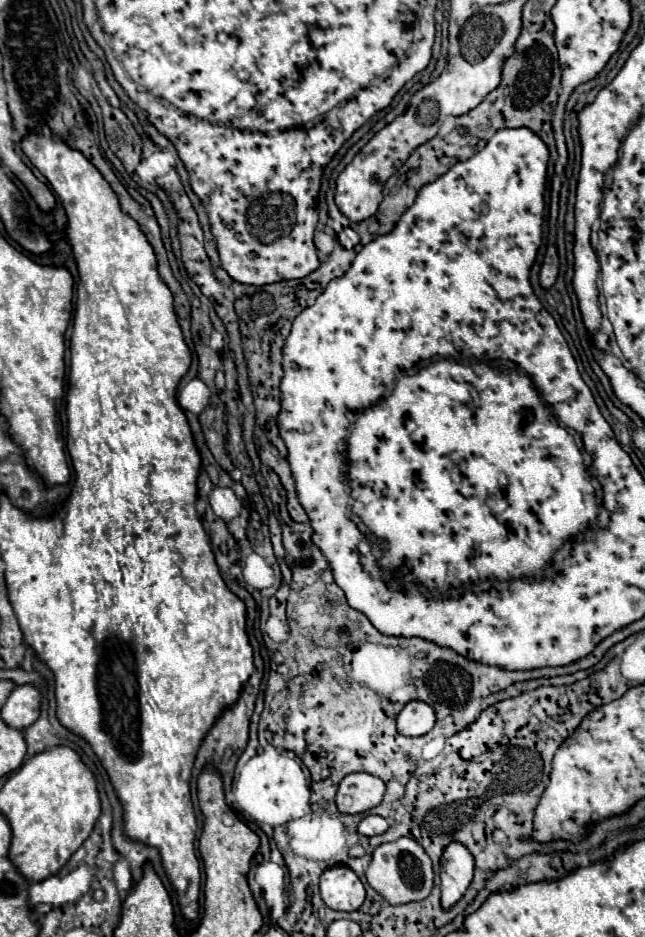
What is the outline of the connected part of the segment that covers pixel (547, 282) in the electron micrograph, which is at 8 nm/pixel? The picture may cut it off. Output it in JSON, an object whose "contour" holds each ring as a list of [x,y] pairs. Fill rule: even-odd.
{"contour":[[[552,248],[552,250],[546,250],[544,264],[540,268],[540,284],[542,284],[542,288],[550,288],[556,282],[556,276],[558,276],[558,254]]]}

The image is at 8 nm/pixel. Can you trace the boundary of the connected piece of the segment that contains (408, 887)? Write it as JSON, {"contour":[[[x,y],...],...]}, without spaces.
{"contour":[[[398,838],[394,842],[380,844],[374,850],[372,862],[370,862],[368,870],[366,870],[366,880],[390,904],[408,904],[408,902],[424,900],[432,890],[432,880],[434,880],[432,860],[428,858],[424,848],[416,840]]]}

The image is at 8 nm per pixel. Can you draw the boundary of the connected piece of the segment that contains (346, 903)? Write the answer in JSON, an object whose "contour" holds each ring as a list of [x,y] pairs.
{"contour":[[[348,866],[328,868],[320,876],[320,894],[326,906],[344,912],[358,910],[366,896],[360,878]]]}

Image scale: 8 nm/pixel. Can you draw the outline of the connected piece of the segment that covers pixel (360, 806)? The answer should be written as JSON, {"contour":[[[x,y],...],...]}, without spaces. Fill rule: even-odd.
{"contour":[[[368,772],[348,774],[338,788],[336,804],[342,814],[360,814],[378,806],[384,798],[386,784]]]}

